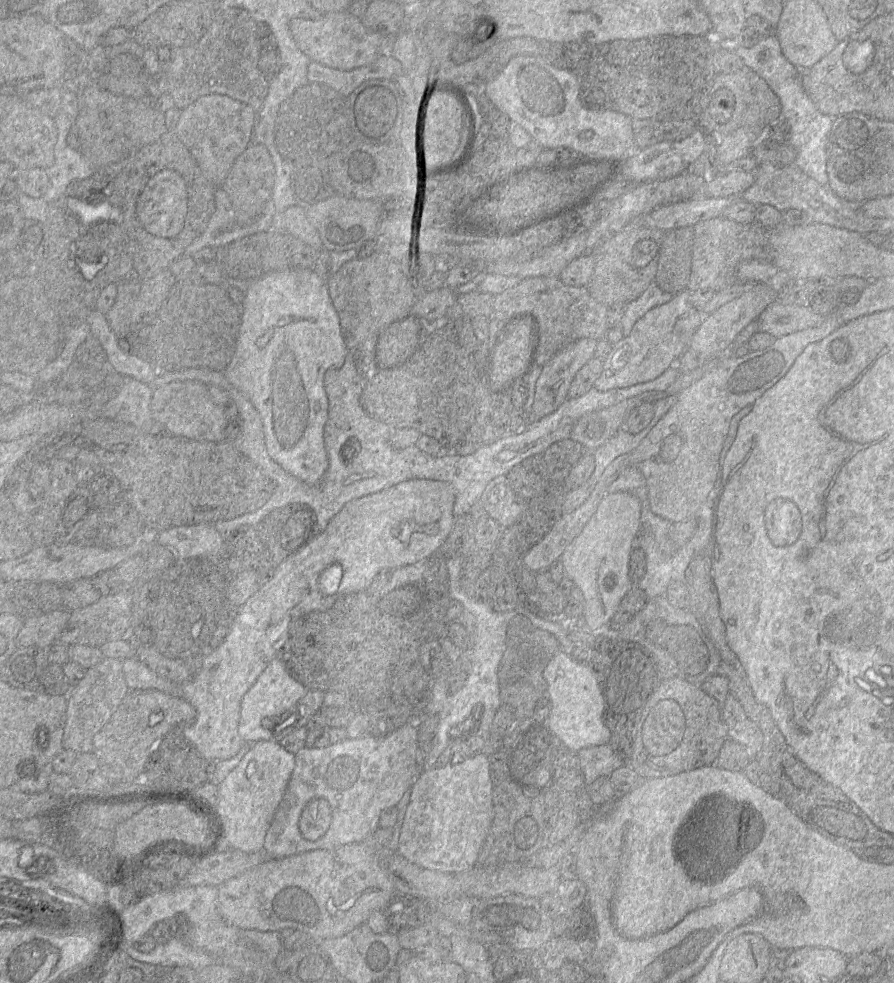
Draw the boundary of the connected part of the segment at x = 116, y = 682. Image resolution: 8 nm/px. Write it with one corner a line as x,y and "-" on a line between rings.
104,658
99,664
87,669
83,679
70,688
67,696
63,748
78,754
93,752
95,736
108,723
129,691
122,661

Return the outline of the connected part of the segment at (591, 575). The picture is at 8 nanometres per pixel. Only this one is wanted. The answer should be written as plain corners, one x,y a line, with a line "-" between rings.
629,492
607,493
583,531
561,555
565,576
584,596
583,617
590,632
605,631
622,599
632,589
630,556
642,531
641,502

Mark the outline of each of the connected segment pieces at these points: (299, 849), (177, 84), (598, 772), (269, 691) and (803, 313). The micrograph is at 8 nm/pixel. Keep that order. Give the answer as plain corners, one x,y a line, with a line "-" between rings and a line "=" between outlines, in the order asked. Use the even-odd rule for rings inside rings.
409,722
385,738
373,735
347,738
324,748
305,748
295,755
295,768
266,833
263,852
268,858
284,858
316,849
331,849
364,842
378,827
381,812
399,803
418,775
418,727
=
218,8
211,26
195,44
174,49
174,59
167,68
170,94
175,107
183,110
199,97
208,94
222,94
260,110
268,92
269,81
259,68
260,42
257,38
257,21
242,8
=
610,744
583,748
577,754
586,785
592,784
599,777
610,777
616,769
626,764
=
274,658
243,697
238,726
238,732
242,740
246,743
272,740
274,738
274,729
264,727
263,719
274,718
277,724
277,719
281,718
282,714
293,708
306,695
307,691
308,689
303,684
290,676
282,662
=
777,300
770,304
759,316
760,331
777,338
791,333
820,326
825,316
815,313
811,307
785,304

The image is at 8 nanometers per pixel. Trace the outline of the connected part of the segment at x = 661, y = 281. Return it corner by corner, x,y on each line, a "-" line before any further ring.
693,226
671,229
664,234
655,281
662,290
674,296
688,287
694,240

